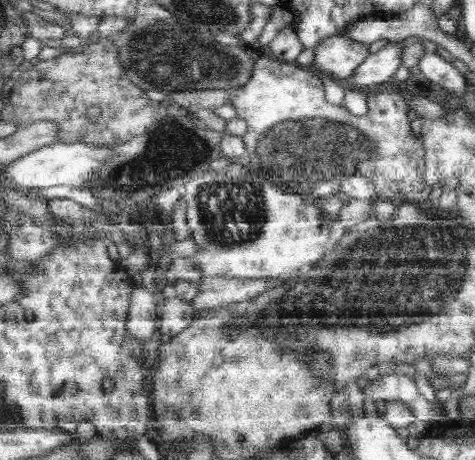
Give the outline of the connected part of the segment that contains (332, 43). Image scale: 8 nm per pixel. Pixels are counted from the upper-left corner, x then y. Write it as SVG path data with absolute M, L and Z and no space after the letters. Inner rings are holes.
M339 35L322 40L315 47L313 66L346 82L371 56L371 43L357 42Z

